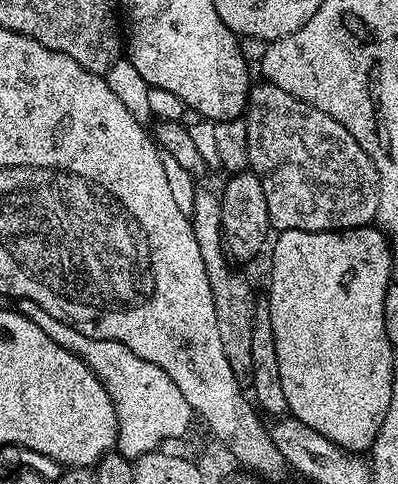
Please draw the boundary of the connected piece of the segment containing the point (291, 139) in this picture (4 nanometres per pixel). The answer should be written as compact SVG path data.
M261 80L248 90L248 108L242 114L246 123L248 169L256 174L266 195L268 223L273 230L310 231L331 234L342 229L362 229L371 226L380 206L380 176L374 163L358 147L354 135L330 119L318 107L310 107L302 99L282 91L282 87Z

